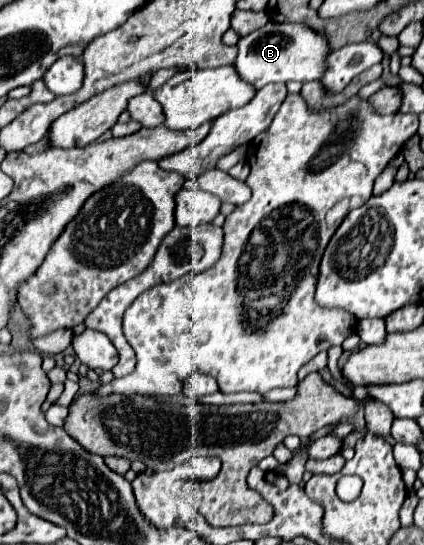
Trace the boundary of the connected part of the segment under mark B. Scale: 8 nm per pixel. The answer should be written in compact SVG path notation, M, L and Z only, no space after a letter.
M268 22L258 32L252 32L238 40L236 44L238 56L236 56L236 72L238 76L252 84L256 90L270 82L312 82L318 80L324 72L324 60L330 52L326 40L318 36L312 28L306 24L274 24Z

